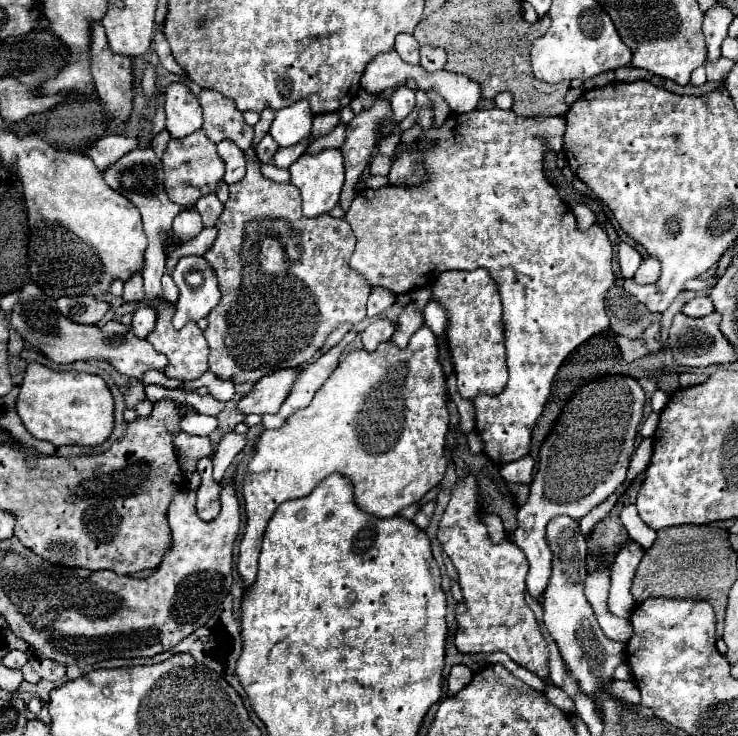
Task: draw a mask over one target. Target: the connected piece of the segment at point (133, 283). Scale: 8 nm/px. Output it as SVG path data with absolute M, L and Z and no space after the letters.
M134 274L134 278L130 278L130 282L124 284L124 296L126 302L142 302L144 300L144 290L142 290L142 276Z

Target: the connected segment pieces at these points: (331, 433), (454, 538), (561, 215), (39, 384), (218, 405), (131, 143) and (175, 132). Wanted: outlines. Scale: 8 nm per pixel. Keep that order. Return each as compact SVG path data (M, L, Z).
M422 324L406 350L398 350L394 342L384 342L376 352L352 350L314 394L308 408L292 414L278 430L266 430L260 434L254 458L248 462L242 480L242 496L246 510L246 532L238 552L238 574L244 590L248 590L258 572L260 544L264 528L274 510L286 502L308 496L328 474L342 474L354 488L356 506L378 518L392 518L402 508L418 502L430 488L434 488L448 468L444 454L444 442L448 434L448 410L446 410L446 376L438 362L438 346L432 330Z
M476 476L456 480L448 508L440 520L438 540L458 570L462 588L462 606L456 606L458 632L454 644L462 654L506 652L512 662L524 666L532 674L548 680L548 648L540 634L534 612L524 600L528 562L520 549L510 541L494 544L480 520L480 488Z
M424 106L422 110L418 110L416 116L416 124L422 128L422 136L420 136L420 152L422 152L422 162L426 168L426 182L422 182L420 186L384 186L380 190L362 190L350 210L346 212L346 222L352 226L354 234L356 234L356 250L350 258L350 266L354 266L354 270L358 270L362 276L366 276L366 280L370 282L370 286L382 286L392 290L394 294L404 294L410 292L414 288L420 286L432 285L439 274L446 270L476 270L478 268L486 268L490 272L490 276L494 278L500 298L502 298L502 326L504 326L504 338L506 338L506 356L508 356L508 372L510 378L506 382L506 388L502 390L502 394L490 396L490 394L478 394L474 398L474 408L476 408L476 432L480 434L480 438L484 440L484 452L500 464L518 460L522 456L526 456L530 452L530 440L532 440L532 430L544 410L544 404L550 396L550 388L552 388L552 380L558 372L558 368L562 366L562 362L568 358L570 352L574 352L582 342L590 340L592 336L604 334L610 328L608 316L606 316L606 308L604 308L604 294L608 292L608 288L614 284L614 272L612 272L612 244L606 236L606 232L600 226L592 226L586 232L580 232L576 228L576 220L574 214L568 212L568 208L564 206L564 202L560 200L558 192L554 190L554 186L546 180L544 170L542 170L542 158L546 150L559 153L563 148L563 136L566 130L566 122L559 116L534 116L534 118L526 118L526 116L518 116L512 110L500 110L500 108L488 108L488 110L472 110L466 114L452 114L442 126L434 126L434 112L430 106Z
M38 362L28 364L16 410L26 430L54 446L100 446L114 430L114 398L108 384L86 372L54 372Z
M178 392L174 398L180 400L180 404L186 402L186 404L190 404L190 406L194 406L194 410L198 410L198 412L202 412L202 414L218 416L218 414L224 410L224 402L214 400L212 396L200 396L200 394L196 394L196 392L192 392L192 394Z
M106 134L98 140L94 140L86 154L88 158L96 164L98 170L106 170L110 162L116 162L122 158L122 154L138 148L138 138L128 138L128 136L116 136L116 134Z
M176 82L166 90L166 130L172 138L184 138L202 128L202 108L198 98L184 82Z

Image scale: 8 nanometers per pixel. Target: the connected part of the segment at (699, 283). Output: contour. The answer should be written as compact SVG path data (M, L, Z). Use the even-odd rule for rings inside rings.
M710 277L706 278L696 278L696 280L690 280L686 282L686 290L694 290L694 292L702 292L704 288L708 288L716 284L718 278Z

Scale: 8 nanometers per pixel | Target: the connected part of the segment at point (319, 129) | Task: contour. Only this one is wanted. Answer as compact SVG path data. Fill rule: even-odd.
M330 112L330 114L316 114L314 116L314 130L312 130L312 140L320 138L322 134L328 134L334 124L338 124L338 112Z

